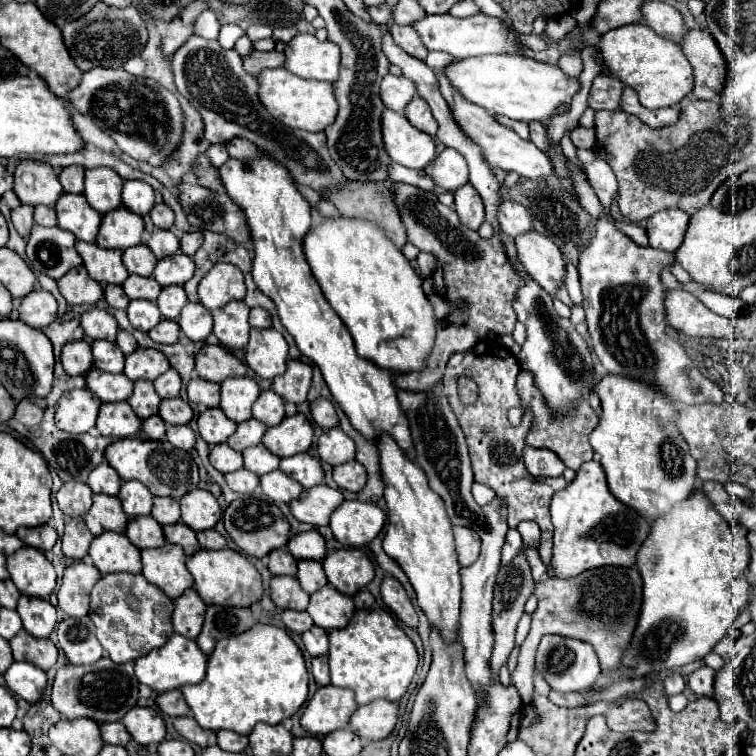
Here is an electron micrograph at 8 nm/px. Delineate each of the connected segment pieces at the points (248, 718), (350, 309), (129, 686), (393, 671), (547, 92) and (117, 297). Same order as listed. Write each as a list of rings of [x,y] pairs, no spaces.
[[[256,624],[238,636],[220,640],[208,658],[206,678],[200,684],[184,686],[182,694],[196,722],[202,728],[234,730],[238,734],[250,734],[258,722],[280,724],[284,718],[290,718],[304,704],[308,696],[308,670],[300,648],[284,628],[270,626],[270,624]]]
[[[344,216],[322,218],[306,232],[304,256],[328,304],[348,326],[356,344],[356,352],[362,358],[368,358],[380,368],[386,368],[394,374],[424,368],[436,336],[434,310],[422,290],[422,280],[404,258],[404,254],[394,246],[394,242],[390,242],[386,234],[382,234],[382,230],[374,228],[374,224],[366,220]]]
[[[102,656],[94,664],[86,666],[62,666],[56,672],[54,686],[52,686],[52,706],[64,716],[64,718],[84,718],[82,714],[94,714],[88,716],[102,722],[116,722],[122,720],[124,714],[136,706],[138,700],[138,680],[134,676],[134,662],[126,664],[114,664],[108,656]]]
[[[378,606],[356,610],[346,628],[330,630],[328,658],[332,684],[354,690],[358,704],[370,704],[378,698],[398,702],[406,694],[418,666],[418,652],[412,640],[396,624],[394,616]]]
[[[482,54],[454,60],[444,68],[444,74],[468,102],[482,106],[492,114],[502,114],[524,122],[546,120],[550,114],[554,114],[558,104],[570,104],[572,96],[580,88],[578,80],[568,78],[560,66],[542,64],[522,54]]]
[[[106,286],[106,288],[104,288],[104,296],[106,296],[106,302],[108,302],[112,308],[128,308],[130,298],[126,298],[122,286]]]

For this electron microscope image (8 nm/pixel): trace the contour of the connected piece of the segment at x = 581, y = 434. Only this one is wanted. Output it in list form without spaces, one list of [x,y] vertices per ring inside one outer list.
[[[520,372],[518,378],[516,378],[516,390],[518,390],[518,396],[522,398],[524,406],[528,410],[532,410],[534,414],[534,422],[532,422],[532,428],[530,432],[526,434],[526,444],[532,446],[532,448],[546,448],[546,450],[552,450],[564,464],[566,468],[570,470],[578,470],[584,462],[592,460],[594,458],[594,450],[592,446],[588,444],[588,434],[598,426],[598,416],[594,414],[594,410],[590,408],[588,400],[582,400],[578,402],[578,410],[574,414],[574,418],[562,418],[562,420],[554,420],[554,416],[550,414],[542,394],[538,392],[538,388],[534,386],[534,378],[532,374],[528,372]]]

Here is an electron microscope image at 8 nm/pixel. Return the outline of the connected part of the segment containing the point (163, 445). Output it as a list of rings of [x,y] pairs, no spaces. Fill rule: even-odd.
[[[122,438],[106,448],[106,462],[118,472],[122,480],[142,482],[154,496],[170,496],[180,500],[190,490],[198,488],[198,466],[194,458],[170,446],[166,440],[146,440],[146,438]]]

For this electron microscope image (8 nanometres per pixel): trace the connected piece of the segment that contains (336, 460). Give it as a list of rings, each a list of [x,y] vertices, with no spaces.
[[[336,426],[336,428],[326,430],[320,436],[318,452],[324,462],[328,462],[330,466],[338,466],[338,464],[354,460],[356,446],[354,446],[352,438],[348,434],[344,434],[344,430],[340,426]]]

